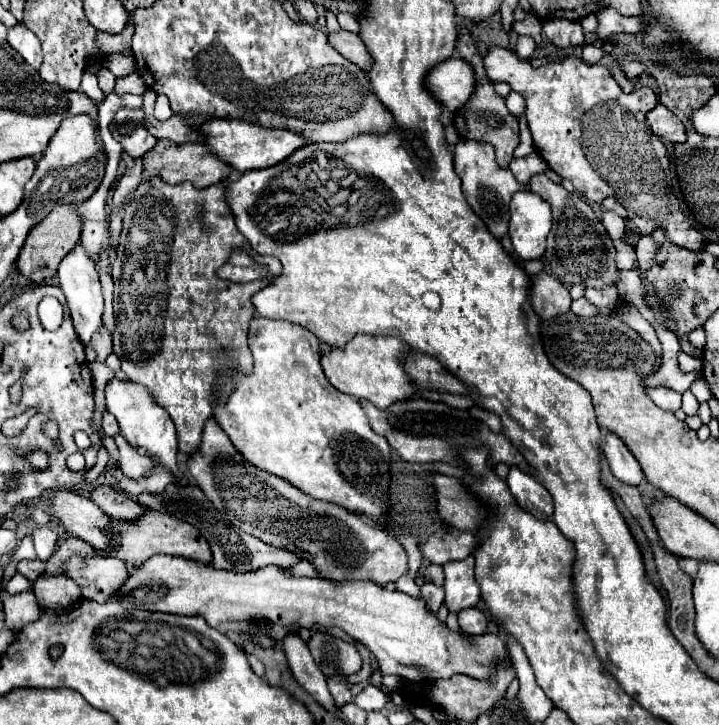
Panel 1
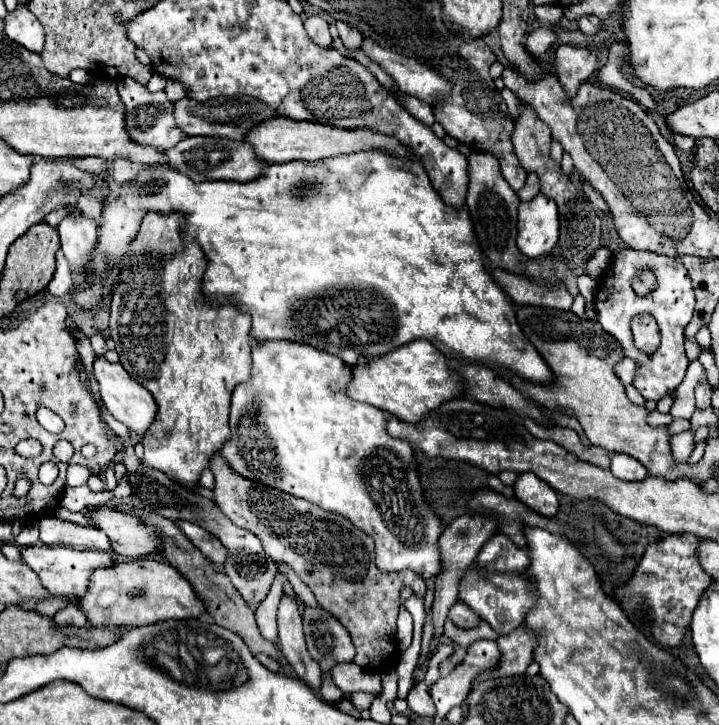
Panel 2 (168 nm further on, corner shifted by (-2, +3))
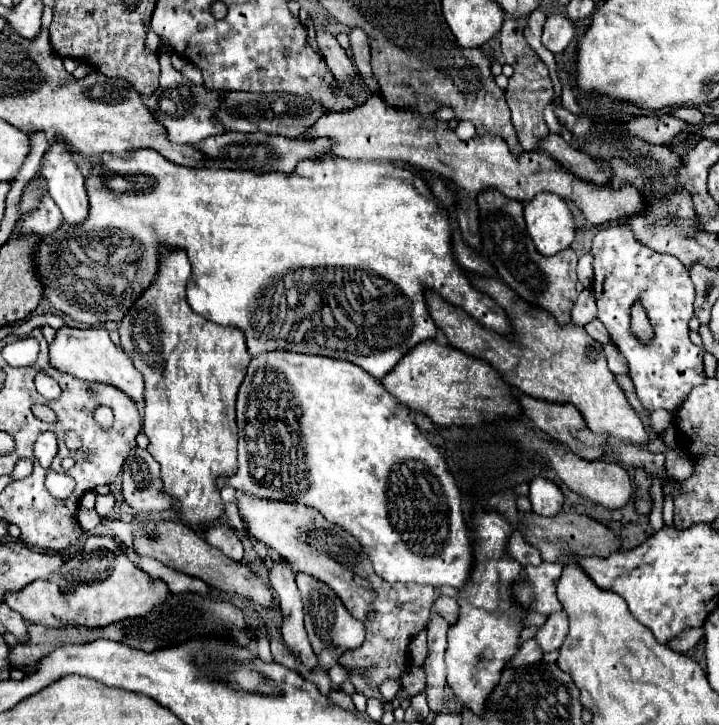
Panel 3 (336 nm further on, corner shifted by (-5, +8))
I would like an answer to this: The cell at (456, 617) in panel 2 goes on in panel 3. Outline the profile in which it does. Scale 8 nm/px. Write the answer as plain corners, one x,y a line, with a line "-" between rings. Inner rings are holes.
438,596
438,598
436,598
436,604
434,604
434,610
436,610
444,620
448,620
448,624
454,624
456,618
458,618
458,602
456,602
454,598

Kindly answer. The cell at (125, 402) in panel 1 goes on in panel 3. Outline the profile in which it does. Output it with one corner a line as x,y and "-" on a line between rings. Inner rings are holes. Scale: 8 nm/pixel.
68,326
58,328
56,338
50,344
48,362
52,362
52,368
64,374
72,374
80,380
90,380
90,382
96,380
96,382
112,384
122,392
126,392
138,404
140,410
144,408
144,380
140,372
136,372
128,354
110,340
106,328
86,328
86,330
68,328

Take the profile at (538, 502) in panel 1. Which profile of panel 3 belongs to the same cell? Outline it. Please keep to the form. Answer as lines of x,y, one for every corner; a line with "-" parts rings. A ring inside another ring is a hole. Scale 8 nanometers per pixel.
534,478
530,482
528,498
532,502
532,510
540,516
554,516
562,510
562,504
564,504
564,496
560,488
546,478

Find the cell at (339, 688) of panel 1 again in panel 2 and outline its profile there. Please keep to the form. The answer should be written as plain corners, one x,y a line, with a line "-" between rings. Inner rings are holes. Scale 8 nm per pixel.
327,671
327,673
323,673
321,697
323,697
327,703
331,703
331,705
335,705
339,699
343,699
343,691
333,683
333,679
331,679
331,673
329,673
329,671

